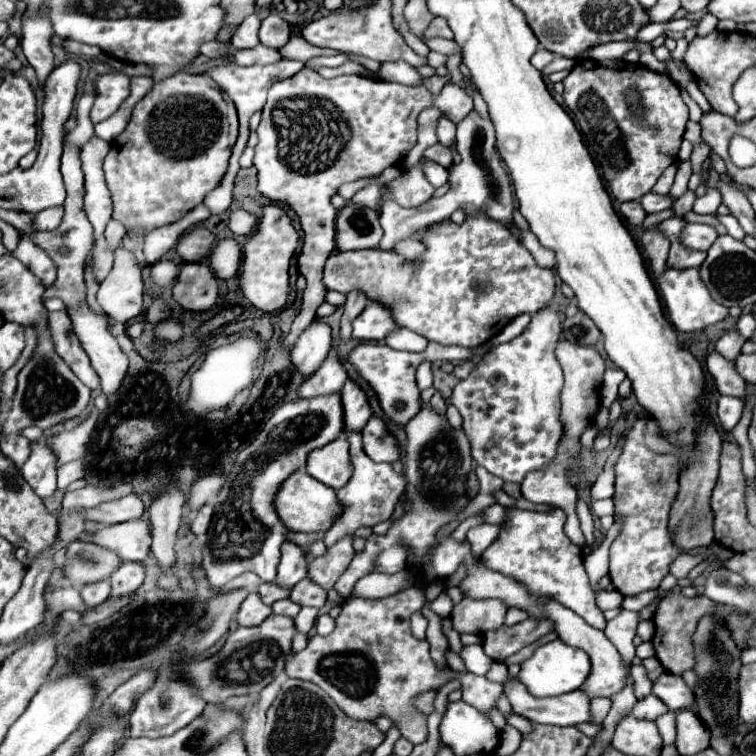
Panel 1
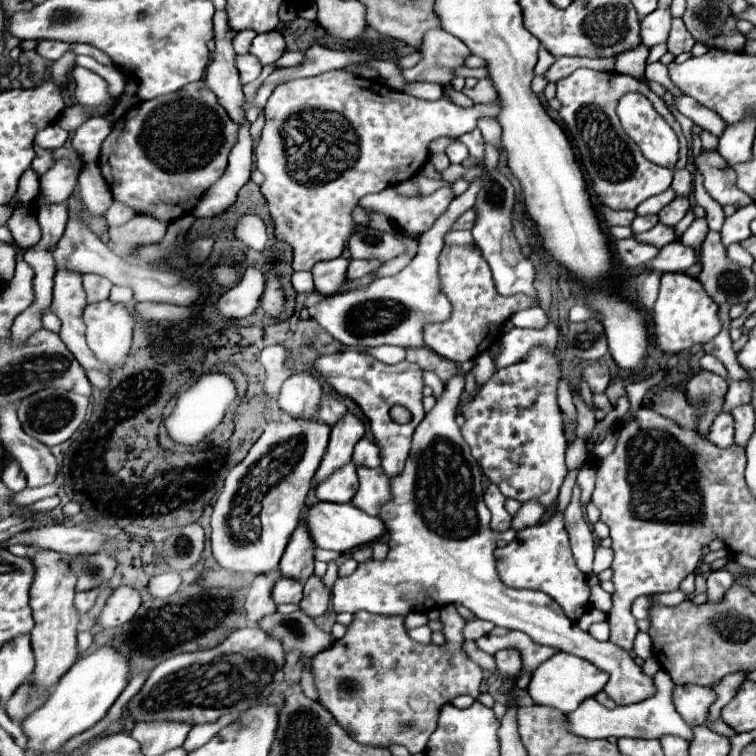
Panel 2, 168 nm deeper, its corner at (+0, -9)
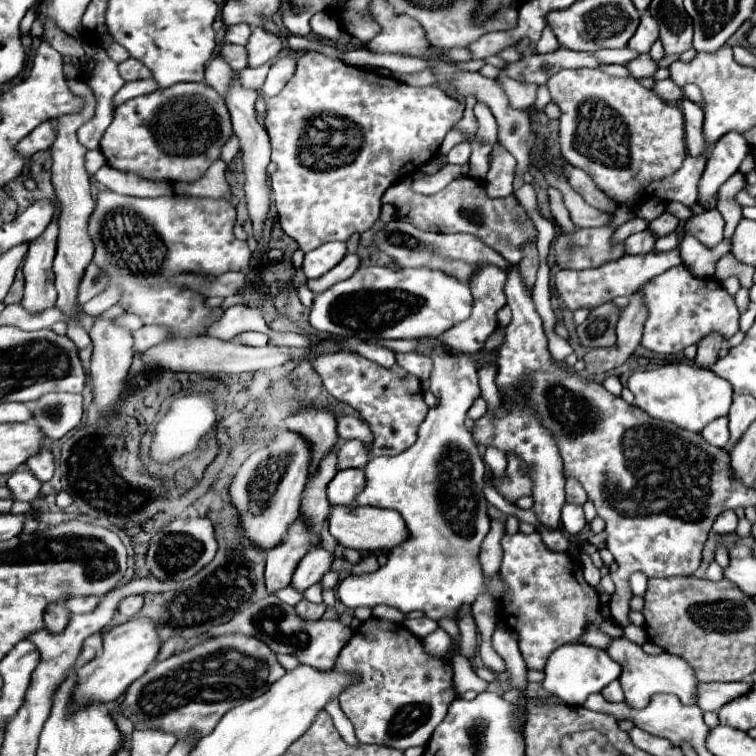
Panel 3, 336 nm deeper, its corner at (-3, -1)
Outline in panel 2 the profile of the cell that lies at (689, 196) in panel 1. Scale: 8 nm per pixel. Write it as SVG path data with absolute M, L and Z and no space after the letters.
M657 224L657 226L653 226L651 230L647 230L647 232L643 232L643 234L637 234L635 240L641 242L641 244L651 244L651 246L655 246L655 248L663 248L665 244L669 244L669 242L675 240L675 230Z

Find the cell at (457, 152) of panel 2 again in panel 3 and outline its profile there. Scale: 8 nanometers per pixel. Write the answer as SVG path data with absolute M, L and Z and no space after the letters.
M466 140L466 142L456 144L456 146L448 152L446 160L448 160L450 164L466 164L466 162L470 160L470 152L472 152L472 148L470 148L470 142Z

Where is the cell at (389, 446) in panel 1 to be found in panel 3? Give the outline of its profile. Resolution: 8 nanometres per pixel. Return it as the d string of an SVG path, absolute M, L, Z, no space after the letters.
M342 442L338 470L344 468L364 468L370 462L370 450L364 448L364 442Z

